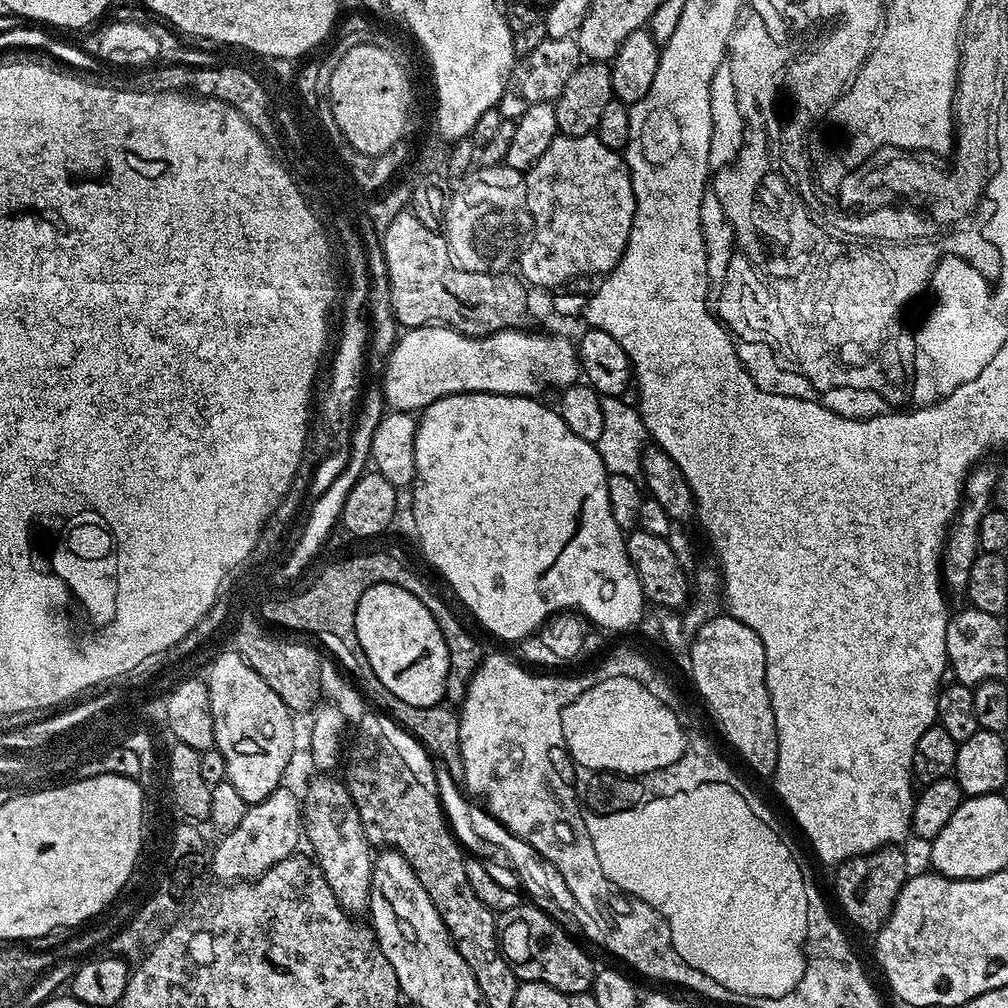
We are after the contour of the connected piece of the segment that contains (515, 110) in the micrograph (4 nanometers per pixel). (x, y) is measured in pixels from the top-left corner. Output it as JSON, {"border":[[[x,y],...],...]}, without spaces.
{"border":[[[573,37],[543,40],[535,50],[530,50],[530,54],[519,57],[512,67],[506,90],[498,105],[501,116],[505,120],[517,121],[522,114],[526,114],[526,110],[530,110],[530,106],[555,102],[581,62],[580,47]]]}

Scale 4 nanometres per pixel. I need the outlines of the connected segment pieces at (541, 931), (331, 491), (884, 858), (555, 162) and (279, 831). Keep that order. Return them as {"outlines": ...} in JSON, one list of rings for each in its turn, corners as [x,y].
{"outlines":[[[[521,902],[514,910],[506,910],[498,916],[498,939],[500,953],[506,958],[510,970],[520,982],[538,982],[548,984],[560,992],[583,992],[591,989],[592,981],[596,978],[597,969],[592,968],[592,960],[580,949],[576,940],[571,940],[554,921],[547,911],[537,908],[532,902]]],[[[379,387],[363,389],[362,395],[358,401],[358,411],[355,413],[354,423],[351,426],[350,445],[347,449],[348,464],[345,469],[338,474],[338,478],[330,483],[330,488],[321,496],[315,497],[311,501],[312,509],[308,512],[308,518],[303,521],[303,532],[301,541],[294,546],[294,550],[287,553],[286,559],[283,561],[286,566],[286,574],[295,572],[297,576],[305,575],[305,568],[308,563],[316,556],[316,551],[324,544],[324,539],[332,532],[332,527],[337,527],[338,521],[344,515],[344,503],[350,494],[350,490],[354,490],[354,482],[358,482],[358,478],[363,476],[370,464],[370,442],[374,442],[374,430],[378,430],[378,422],[383,418],[386,411],[384,398]]],[[[887,844],[885,848],[879,848],[866,854],[858,854],[854,858],[844,860],[835,869],[834,874],[838,878],[839,901],[844,901],[846,918],[853,929],[861,928],[864,932],[875,934],[883,928],[902,886],[907,882],[910,875],[908,860],[904,857],[903,847],[895,844]]],[[[558,134],[554,142],[550,142],[550,150],[546,150],[546,154],[542,154],[542,158],[538,158],[538,162],[534,162],[534,166],[528,169],[526,179],[528,209],[532,215],[534,231],[530,236],[530,240],[533,240],[532,248],[527,249],[526,258],[518,267],[519,275],[536,288],[556,290],[576,277],[596,278],[611,272],[626,250],[636,213],[634,186],[623,155],[610,150],[610,146],[602,146],[602,142],[594,134]]],[[[287,786],[275,788],[262,802],[250,804],[246,814],[242,818],[242,823],[235,830],[223,833],[220,840],[210,852],[210,872],[217,881],[220,882],[243,882],[245,880],[257,880],[270,866],[282,862],[286,858],[297,855],[299,844],[302,844],[302,833],[304,830],[304,809],[299,795],[295,796]]]]}

